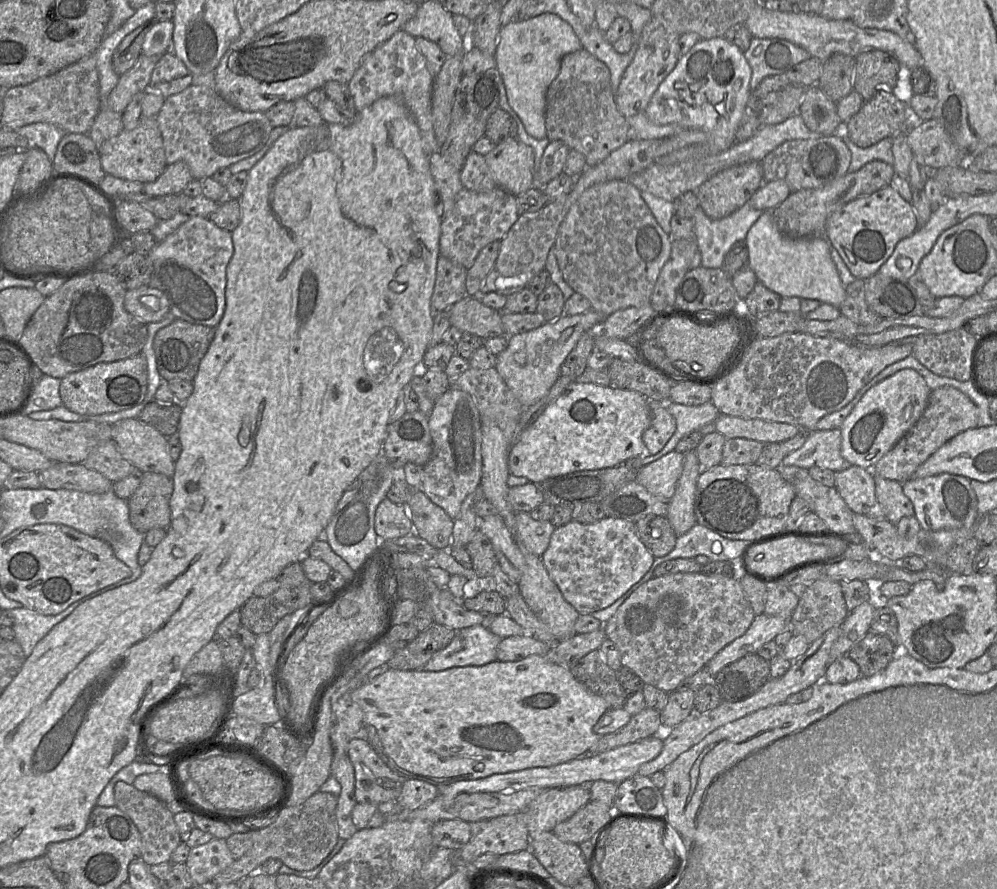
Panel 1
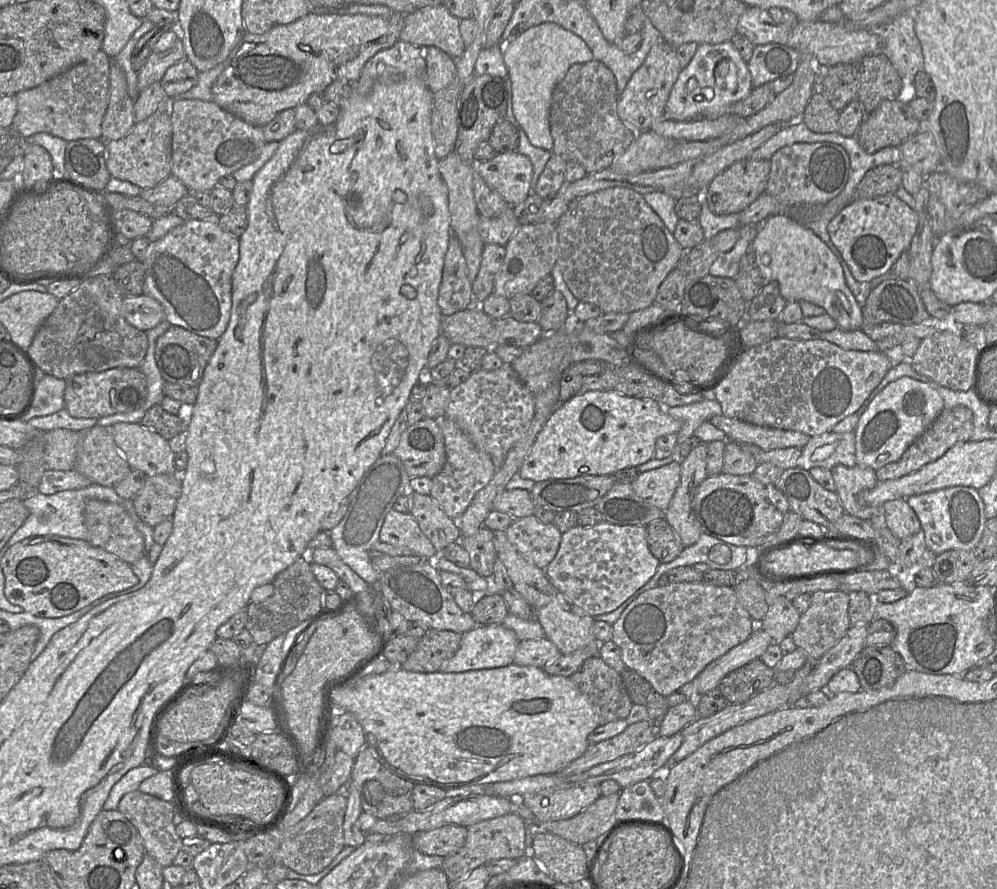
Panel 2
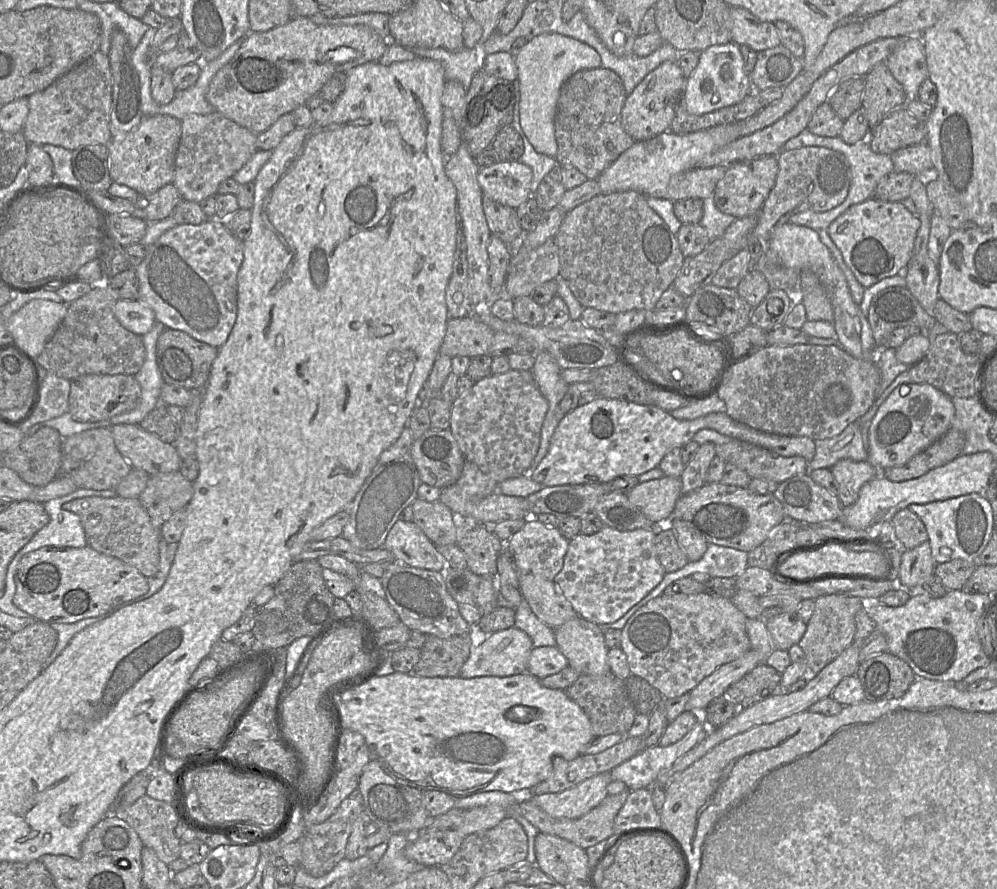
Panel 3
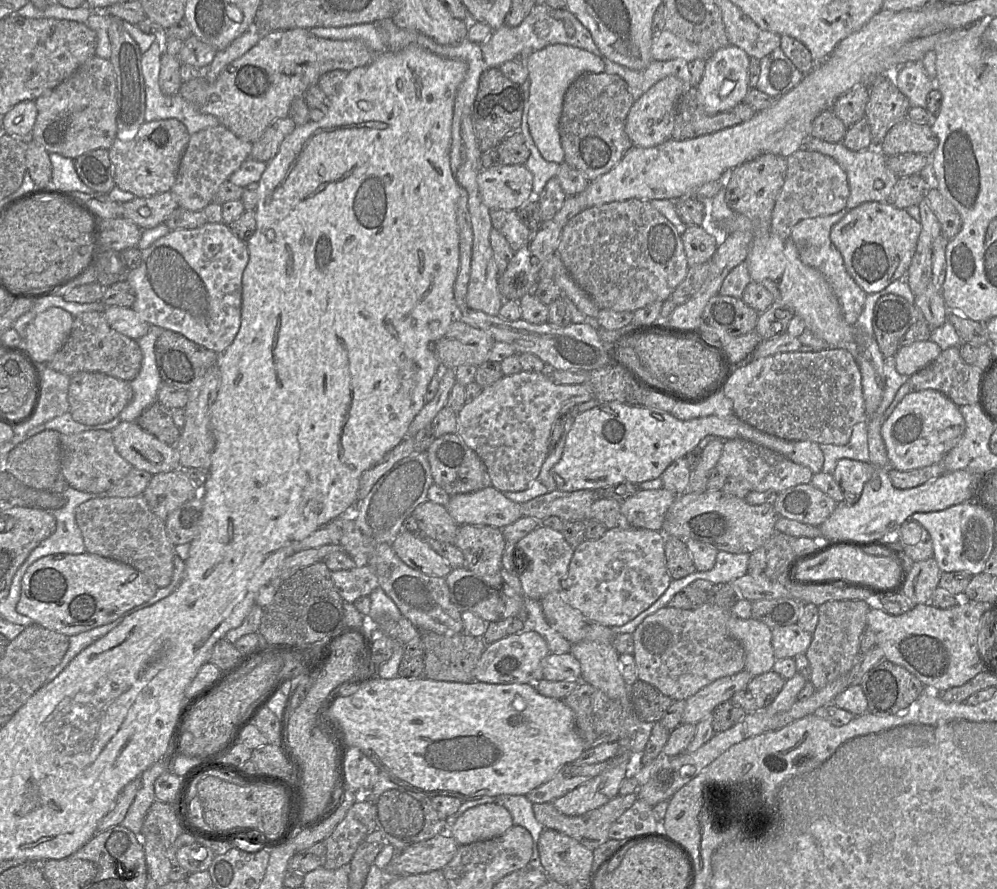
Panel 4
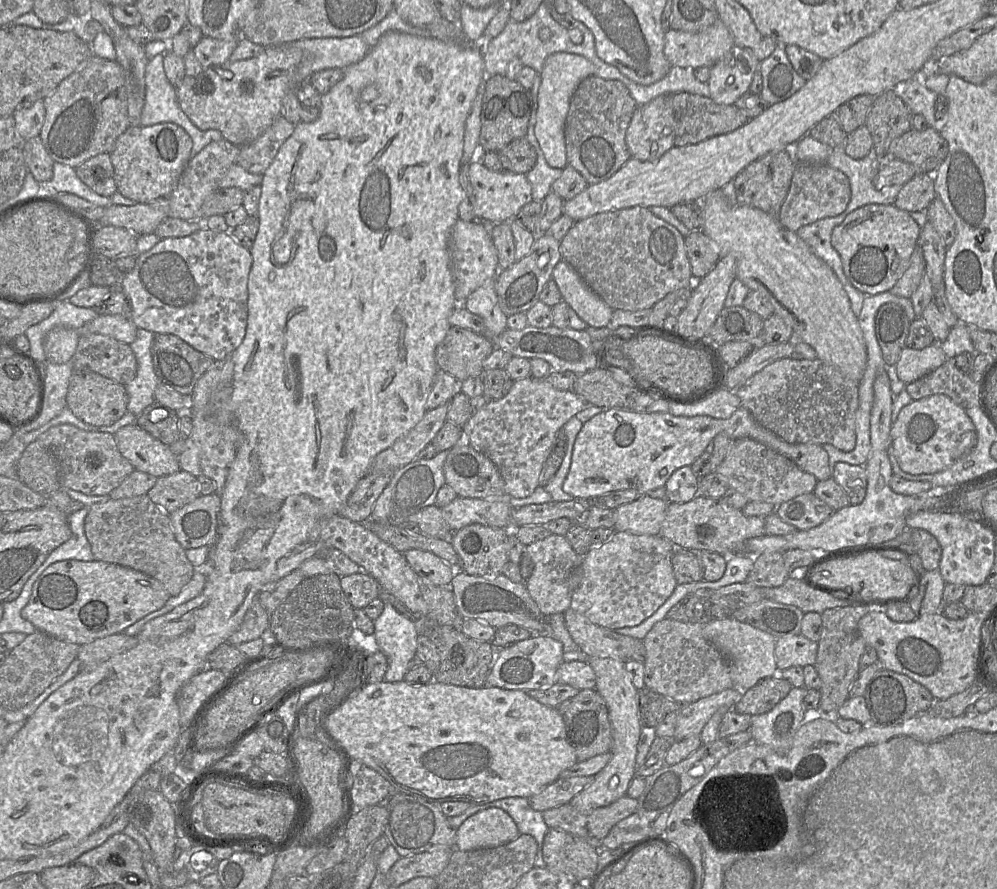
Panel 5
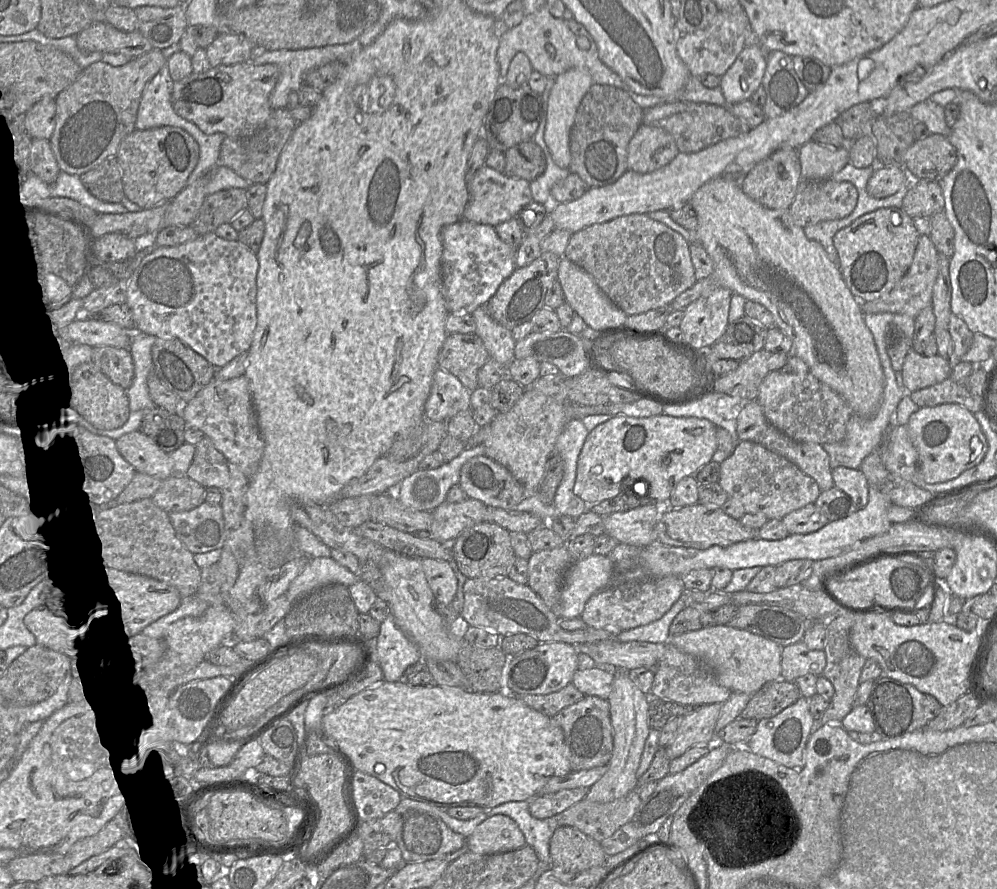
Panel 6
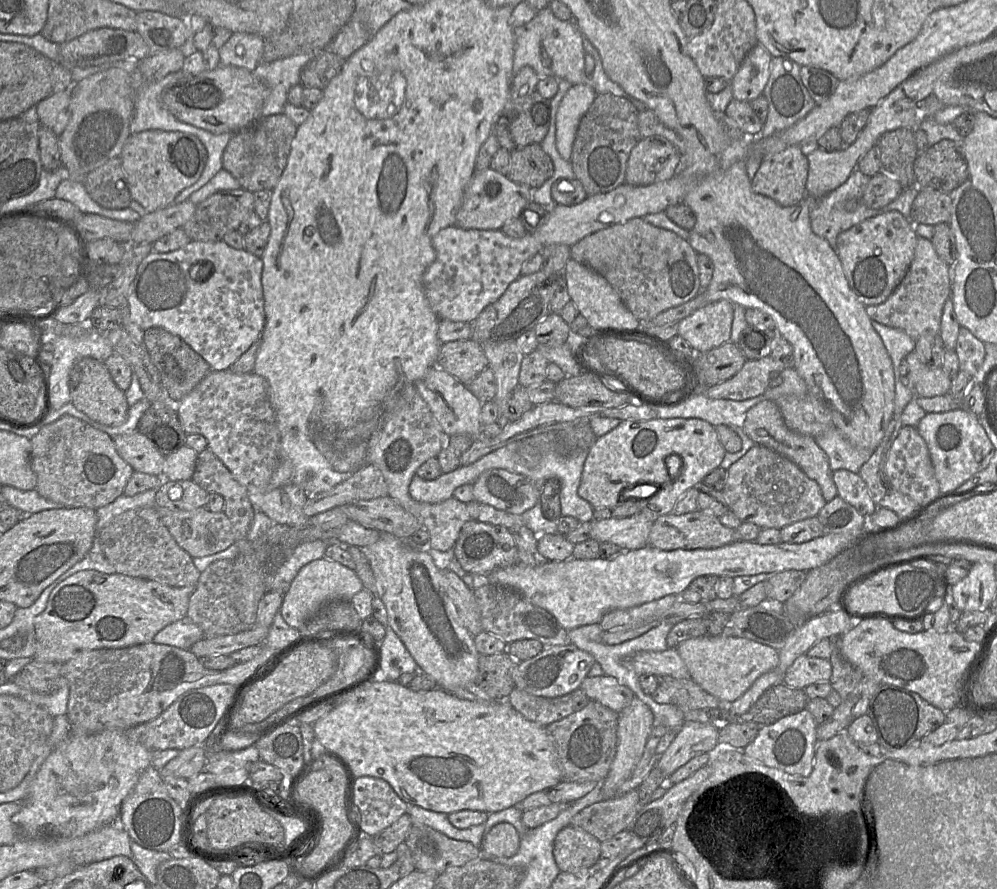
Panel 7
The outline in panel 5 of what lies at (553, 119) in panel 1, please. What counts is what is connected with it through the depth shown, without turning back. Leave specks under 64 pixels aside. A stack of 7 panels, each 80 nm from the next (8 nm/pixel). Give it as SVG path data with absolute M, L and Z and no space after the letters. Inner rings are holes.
M591 75L576 87L570 99L564 127L566 157L567 165L578 171L588 184L609 179L631 157L626 145L626 131L637 106L627 87L617 80L607 80Z

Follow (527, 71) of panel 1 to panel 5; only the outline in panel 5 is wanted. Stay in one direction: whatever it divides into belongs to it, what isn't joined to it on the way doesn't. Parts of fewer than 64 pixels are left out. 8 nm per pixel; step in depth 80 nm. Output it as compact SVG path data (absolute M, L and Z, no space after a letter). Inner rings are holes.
M556 52L547 57L538 73L540 86L537 93L534 134L550 167L564 169L567 166L564 127L570 99L578 84L593 75L594 71L594 65L587 58L573 53Z

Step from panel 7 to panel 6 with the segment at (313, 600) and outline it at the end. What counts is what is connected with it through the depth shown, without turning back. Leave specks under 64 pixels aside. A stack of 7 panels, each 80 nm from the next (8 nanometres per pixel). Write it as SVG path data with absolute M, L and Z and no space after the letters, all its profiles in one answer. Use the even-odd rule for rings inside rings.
M312 557L291 581L285 594L293 605L297 600L323 585L338 583L348 587L358 580L358 575L331 557Z

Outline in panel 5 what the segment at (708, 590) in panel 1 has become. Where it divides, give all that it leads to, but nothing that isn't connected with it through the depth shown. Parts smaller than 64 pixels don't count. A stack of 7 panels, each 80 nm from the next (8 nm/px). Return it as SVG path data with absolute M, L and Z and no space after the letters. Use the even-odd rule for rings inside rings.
M667 617L655 623L642 640L645 646L644 681L648 689L682 704L688 704L734 687L730 664L719 650L704 638L704 625L685 623Z

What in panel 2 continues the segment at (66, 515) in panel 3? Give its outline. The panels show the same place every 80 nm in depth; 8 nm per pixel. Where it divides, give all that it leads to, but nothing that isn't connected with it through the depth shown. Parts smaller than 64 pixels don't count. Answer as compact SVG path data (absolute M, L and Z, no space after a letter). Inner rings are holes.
M91 484L80 489L65 490L51 495L36 492L23 499L25 506L29 510L29 516L24 524L11 537L8 545L17 543L30 536L48 534L88 541L88 529L85 525L84 508L89 499L104 500L121 505L132 517L137 529L143 534L145 551L150 549L154 540L152 526L149 526L140 520L135 512L132 500L120 497L112 486L98 484Z

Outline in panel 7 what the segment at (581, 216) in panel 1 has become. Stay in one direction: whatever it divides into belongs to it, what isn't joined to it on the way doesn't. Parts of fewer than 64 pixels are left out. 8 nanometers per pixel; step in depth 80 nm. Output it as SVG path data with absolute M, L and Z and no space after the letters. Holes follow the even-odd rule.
M641 217L632 218L624 223L614 224L584 237L570 247L570 258L580 264L591 268L592 270L603 276L619 294L626 307L639 320L651 320L652 318L669 308L679 306L694 299L701 292L699 270L697 265L697 253L692 249L688 241L685 241L674 232L655 227L645 222L644 219Z

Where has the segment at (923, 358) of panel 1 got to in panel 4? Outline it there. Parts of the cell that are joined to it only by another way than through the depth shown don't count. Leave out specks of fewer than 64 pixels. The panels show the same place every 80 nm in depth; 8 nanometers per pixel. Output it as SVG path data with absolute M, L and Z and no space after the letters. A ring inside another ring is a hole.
M959 347L942 350L939 356L909 377L913 391L933 389L959 407L978 404L981 369L966 363Z

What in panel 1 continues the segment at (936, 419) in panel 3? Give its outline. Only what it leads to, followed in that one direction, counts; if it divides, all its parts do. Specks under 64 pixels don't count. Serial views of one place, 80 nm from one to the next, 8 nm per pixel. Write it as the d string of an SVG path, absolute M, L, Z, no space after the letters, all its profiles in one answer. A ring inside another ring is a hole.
M902 369L868 389L840 427L841 455L851 465L874 470L878 461L913 427L932 389L913 369Z

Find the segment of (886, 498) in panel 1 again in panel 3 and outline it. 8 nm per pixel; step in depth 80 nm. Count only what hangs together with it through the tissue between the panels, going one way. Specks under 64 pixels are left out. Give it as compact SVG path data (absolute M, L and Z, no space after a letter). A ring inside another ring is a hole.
M909 507L898 511L891 523L896 537L905 549L913 549L929 540L924 523Z

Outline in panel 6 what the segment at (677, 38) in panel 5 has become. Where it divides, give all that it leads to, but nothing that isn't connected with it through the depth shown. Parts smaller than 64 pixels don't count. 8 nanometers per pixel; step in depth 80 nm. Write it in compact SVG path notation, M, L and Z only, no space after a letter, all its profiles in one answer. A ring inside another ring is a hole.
M744 10L735 14L718 11L711 25L706 29L690 34L681 34L677 40L677 54L691 75L700 77L713 74L723 76L746 47L745 38L750 22Z

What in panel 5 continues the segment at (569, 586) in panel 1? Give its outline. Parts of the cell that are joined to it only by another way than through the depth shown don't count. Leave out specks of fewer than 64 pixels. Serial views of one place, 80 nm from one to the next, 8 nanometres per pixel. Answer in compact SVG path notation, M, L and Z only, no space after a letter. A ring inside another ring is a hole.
M614 531L600 546L592 546L580 558L578 570L581 581L571 592L570 608L590 622L611 630L634 627L652 616L670 597L678 585L672 568L674 545L662 535L638 535Z

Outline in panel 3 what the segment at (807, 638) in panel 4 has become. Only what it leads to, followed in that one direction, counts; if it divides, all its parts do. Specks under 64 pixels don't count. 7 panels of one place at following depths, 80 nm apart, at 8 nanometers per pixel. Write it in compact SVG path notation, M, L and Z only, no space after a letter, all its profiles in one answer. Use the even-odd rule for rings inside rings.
M798 613L783 614L765 621L773 649L787 651L797 645L806 631Z

